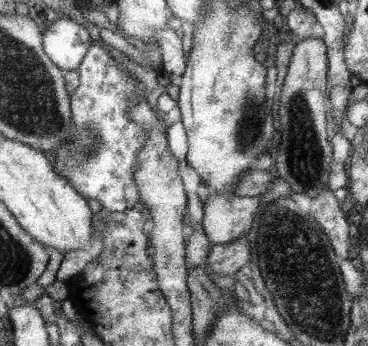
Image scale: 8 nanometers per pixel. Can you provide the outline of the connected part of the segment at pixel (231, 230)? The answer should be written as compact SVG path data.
M211 193L204 203L202 222L211 245L225 245L249 233L255 221L255 213L263 205L259 201L258 196Z

